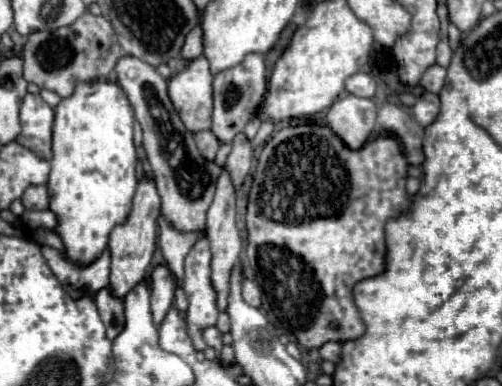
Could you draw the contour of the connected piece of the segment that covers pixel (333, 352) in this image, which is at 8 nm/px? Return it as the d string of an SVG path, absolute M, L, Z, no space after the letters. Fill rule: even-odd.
M329 341L329 343L325 343L321 349L319 349L319 353L321 353L321 357L325 359L325 361L331 361L331 363L339 363L341 361L341 343L335 343L335 341Z

